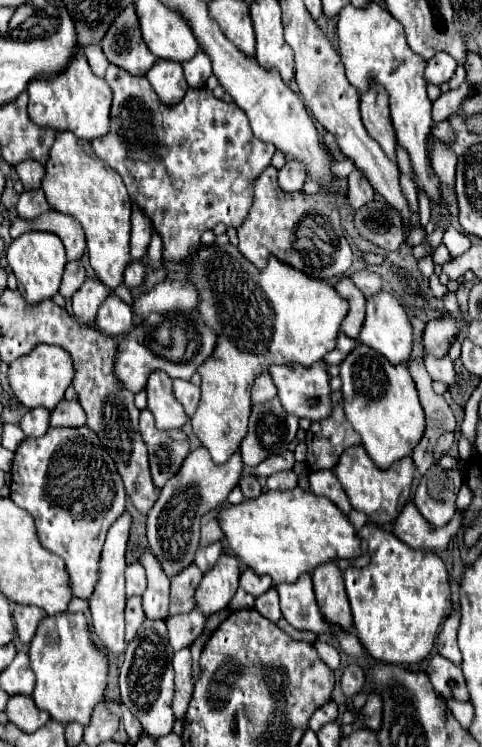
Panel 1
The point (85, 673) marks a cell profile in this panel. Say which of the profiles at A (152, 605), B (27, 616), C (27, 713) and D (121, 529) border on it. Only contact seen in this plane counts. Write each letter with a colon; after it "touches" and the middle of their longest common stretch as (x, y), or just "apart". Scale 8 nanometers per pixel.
A: apart
B: touches (36, 629)
C: touches (40, 708)
D: touches (91, 630)

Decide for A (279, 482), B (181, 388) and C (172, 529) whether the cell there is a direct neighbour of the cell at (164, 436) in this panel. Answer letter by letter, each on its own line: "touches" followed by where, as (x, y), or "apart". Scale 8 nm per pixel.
A: apart
B: apart
C: touches (176, 472)

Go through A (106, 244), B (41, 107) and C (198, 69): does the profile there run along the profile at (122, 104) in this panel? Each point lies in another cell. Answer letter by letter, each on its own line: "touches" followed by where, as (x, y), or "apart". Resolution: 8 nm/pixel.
A: touches (112, 169)
B: touches (109, 109)
C: touches (197, 87)

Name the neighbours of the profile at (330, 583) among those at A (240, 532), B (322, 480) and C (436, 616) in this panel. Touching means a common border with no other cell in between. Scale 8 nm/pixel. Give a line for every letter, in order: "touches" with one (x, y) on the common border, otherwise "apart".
A: touches (322, 563)
B: apart
C: touches (348, 601)

